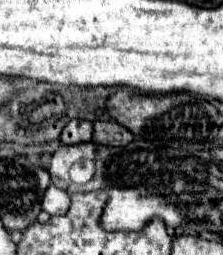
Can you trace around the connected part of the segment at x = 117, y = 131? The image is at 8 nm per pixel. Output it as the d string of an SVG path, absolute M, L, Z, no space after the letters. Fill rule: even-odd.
M98 121L94 123L94 137L92 143L108 145L108 147L126 147L132 141L132 133L126 131L116 121Z

